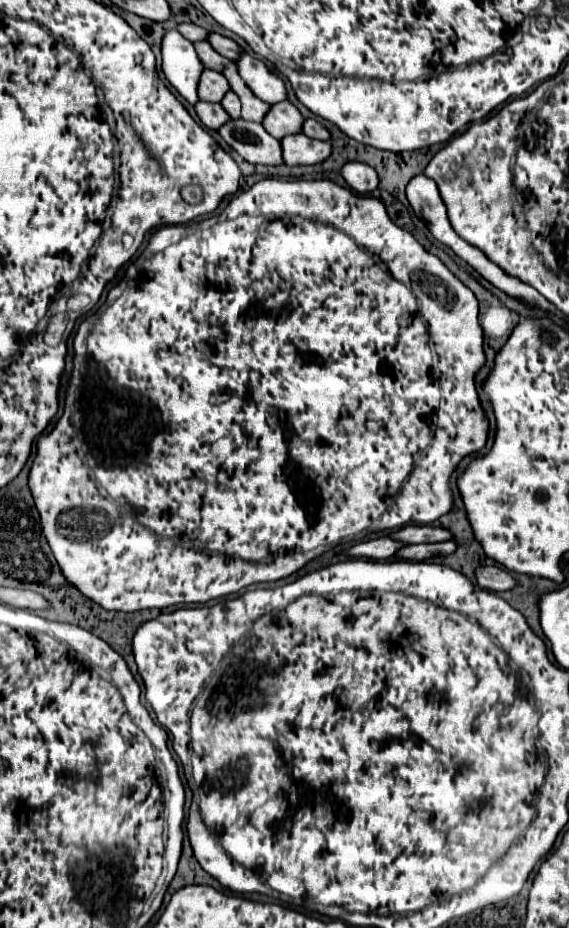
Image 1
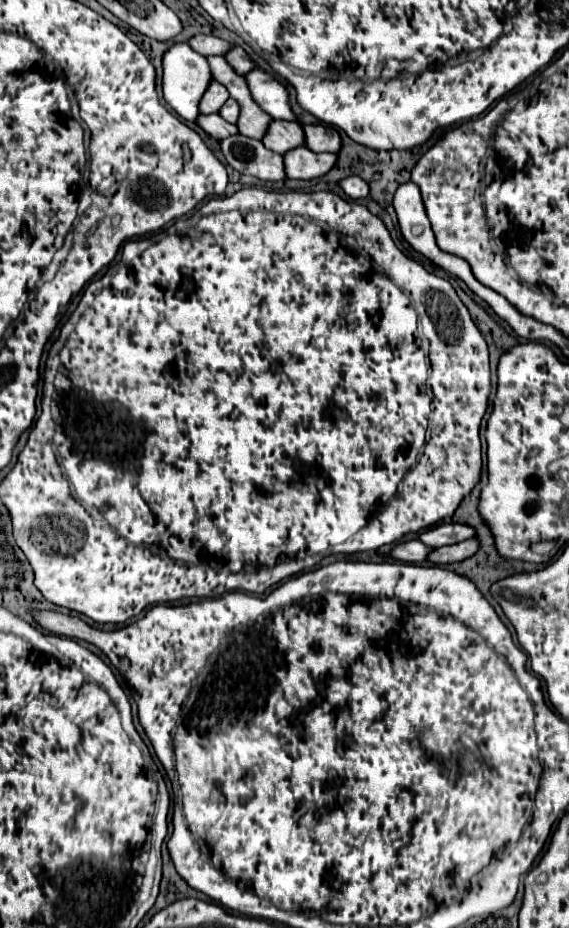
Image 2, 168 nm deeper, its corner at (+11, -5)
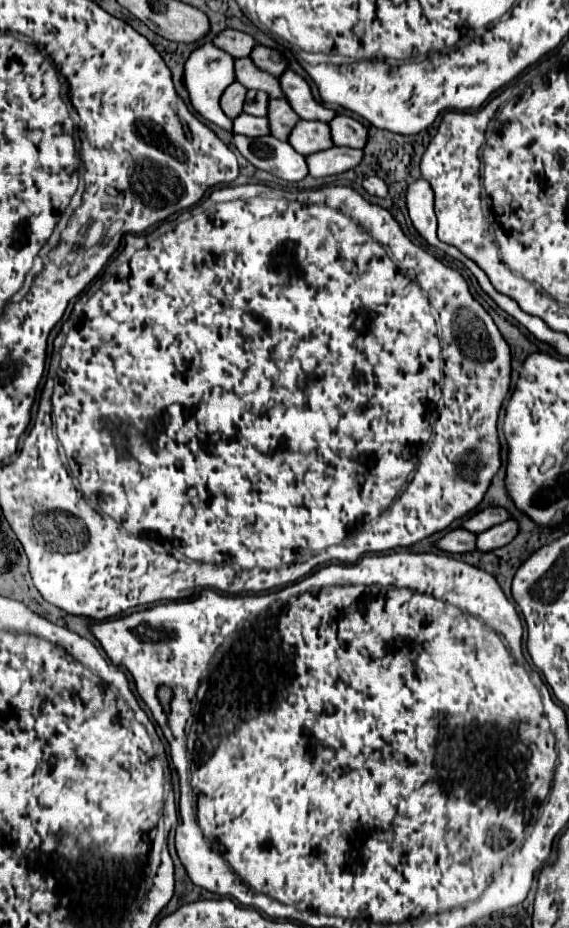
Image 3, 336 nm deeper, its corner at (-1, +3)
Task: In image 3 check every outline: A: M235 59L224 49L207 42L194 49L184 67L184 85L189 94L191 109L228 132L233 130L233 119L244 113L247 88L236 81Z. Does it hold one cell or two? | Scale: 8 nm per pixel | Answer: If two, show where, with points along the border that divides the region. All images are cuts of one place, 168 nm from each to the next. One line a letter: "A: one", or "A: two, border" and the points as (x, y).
A: two, border (235, 81), (222, 93), (219, 99), (220, 108), (232, 120)

